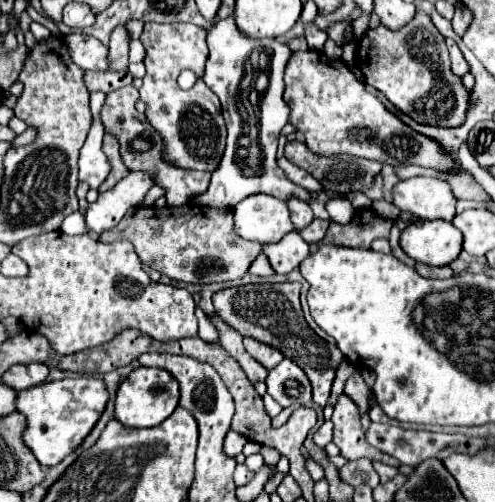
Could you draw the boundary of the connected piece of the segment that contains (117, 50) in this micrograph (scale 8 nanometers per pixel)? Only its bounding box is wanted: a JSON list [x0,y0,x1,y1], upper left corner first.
[110,24,130,70]

